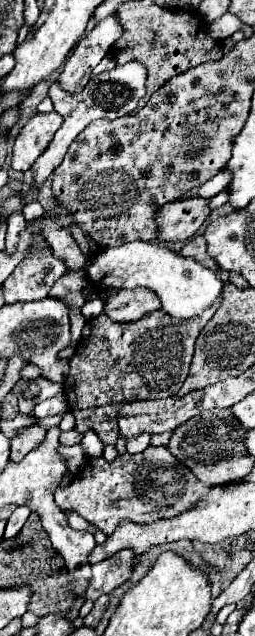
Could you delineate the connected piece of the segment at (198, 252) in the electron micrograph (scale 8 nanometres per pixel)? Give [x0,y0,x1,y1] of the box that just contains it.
[179,236,221,274]

